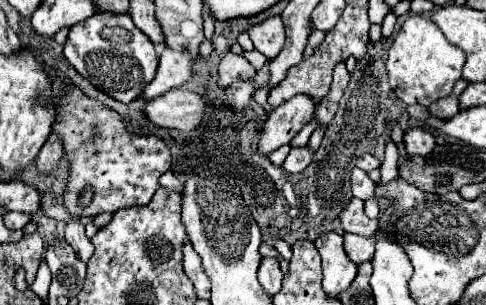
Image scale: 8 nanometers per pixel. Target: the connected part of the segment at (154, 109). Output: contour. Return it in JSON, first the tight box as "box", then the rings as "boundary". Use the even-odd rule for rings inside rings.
{"box":[145,88,209,132],"boundary":[[[183,88],[169,90],[167,94],[149,100],[145,106],[147,118],[157,126],[185,132],[195,130],[201,124],[201,116],[205,116],[205,112],[209,112],[209,108],[205,108],[205,98]]]}

